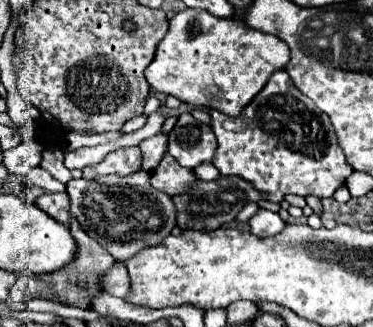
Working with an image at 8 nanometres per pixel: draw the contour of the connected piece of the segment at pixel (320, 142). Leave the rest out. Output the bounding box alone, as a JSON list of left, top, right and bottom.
[209,71,353,203]

